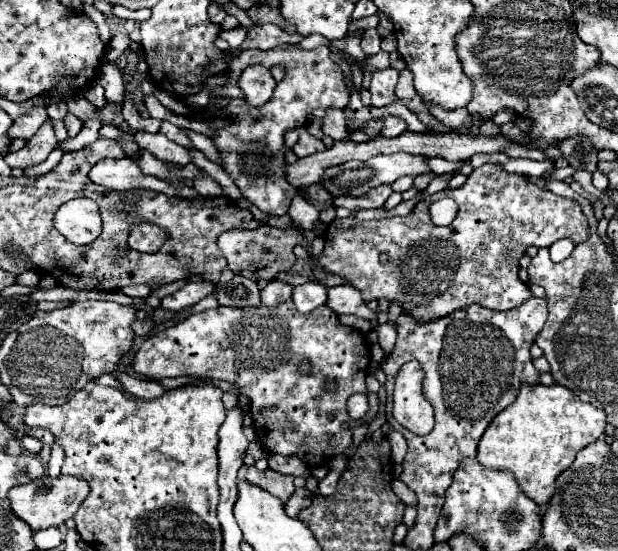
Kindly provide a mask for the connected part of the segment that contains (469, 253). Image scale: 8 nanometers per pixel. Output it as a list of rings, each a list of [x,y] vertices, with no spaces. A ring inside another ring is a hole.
[[[483,164],[471,172],[461,188],[441,190],[431,198],[421,200],[407,216],[385,216],[369,222],[361,222],[357,218],[333,220],[325,228],[325,250],[319,256],[319,264],[361,290],[365,300],[399,300],[407,314],[417,320],[431,320],[447,316],[469,304],[481,304],[491,310],[509,310],[519,306],[531,298],[531,290],[517,276],[519,258],[525,254],[525,248],[549,248],[561,238],[569,238],[575,244],[589,238],[589,222],[579,202],[555,196],[549,190],[545,192],[537,184],[529,182],[527,176],[509,174],[501,164]],[[441,198],[453,198],[459,206],[457,216],[449,226],[435,226],[431,222],[429,206]],[[383,252],[389,256],[389,264],[379,262],[379,254]]]

